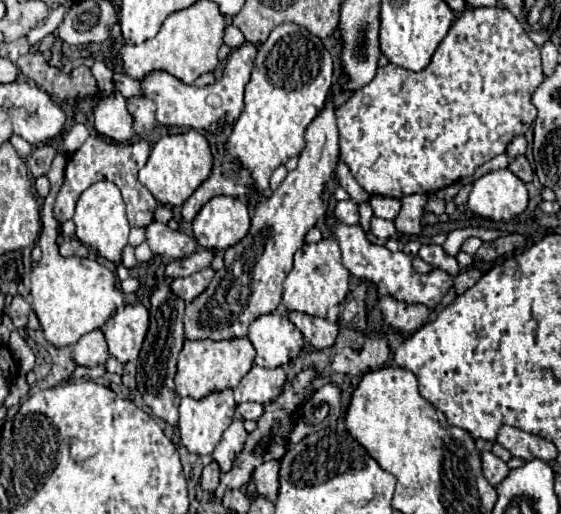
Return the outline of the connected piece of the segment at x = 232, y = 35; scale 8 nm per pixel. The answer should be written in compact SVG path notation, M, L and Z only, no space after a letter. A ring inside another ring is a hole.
M228 24L226 26L226 34L224 34L224 42L230 46L230 48L238 48L244 44L244 36L242 32L234 26L234 24Z

